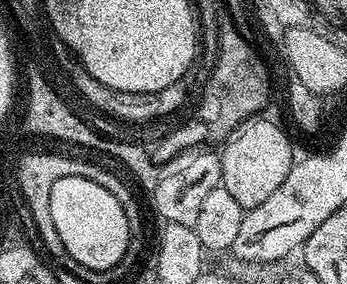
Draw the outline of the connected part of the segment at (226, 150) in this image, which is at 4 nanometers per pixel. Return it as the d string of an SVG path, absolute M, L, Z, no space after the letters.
M252 118L243 121L223 141L220 149L221 187L226 188L236 198L239 206L246 210L259 206L266 198L271 198L279 186L283 186L283 178L292 170L295 163L293 144L289 136L273 120Z

